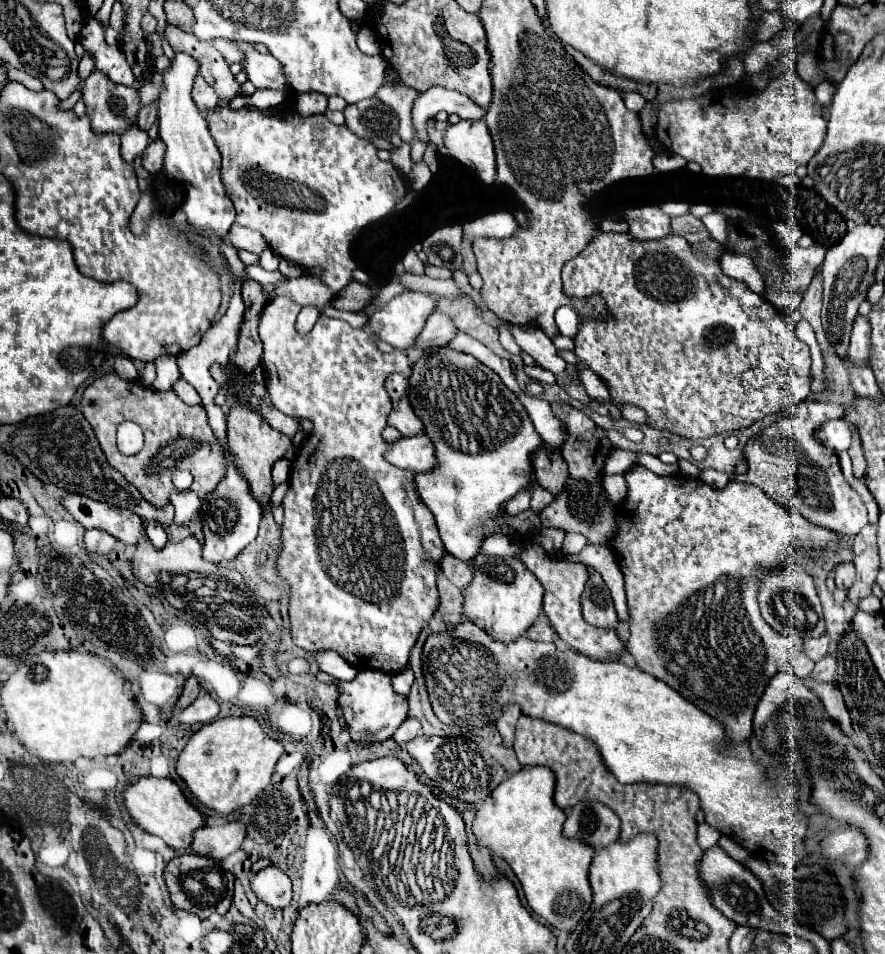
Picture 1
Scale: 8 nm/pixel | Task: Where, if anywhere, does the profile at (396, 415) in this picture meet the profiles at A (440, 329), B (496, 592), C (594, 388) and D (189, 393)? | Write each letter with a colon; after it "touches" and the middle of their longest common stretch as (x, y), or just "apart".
A: apart
B: apart
C: apart
D: apart

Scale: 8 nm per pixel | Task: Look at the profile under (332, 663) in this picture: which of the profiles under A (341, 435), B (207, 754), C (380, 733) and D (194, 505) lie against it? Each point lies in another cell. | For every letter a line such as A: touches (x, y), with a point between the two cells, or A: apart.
A: touches (339, 654)
B: apart
C: touches (338, 678)
D: apart

